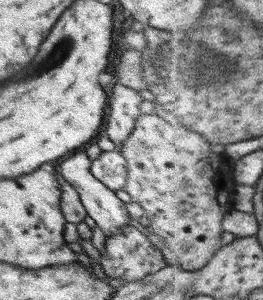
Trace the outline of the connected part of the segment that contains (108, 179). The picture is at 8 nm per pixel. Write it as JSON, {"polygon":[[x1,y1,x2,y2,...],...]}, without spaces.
{"polygon":[[116,149,109,152,101,152,92,161,90,171,104,186,110,190,124,190,126,186,128,170,125,157]]}

